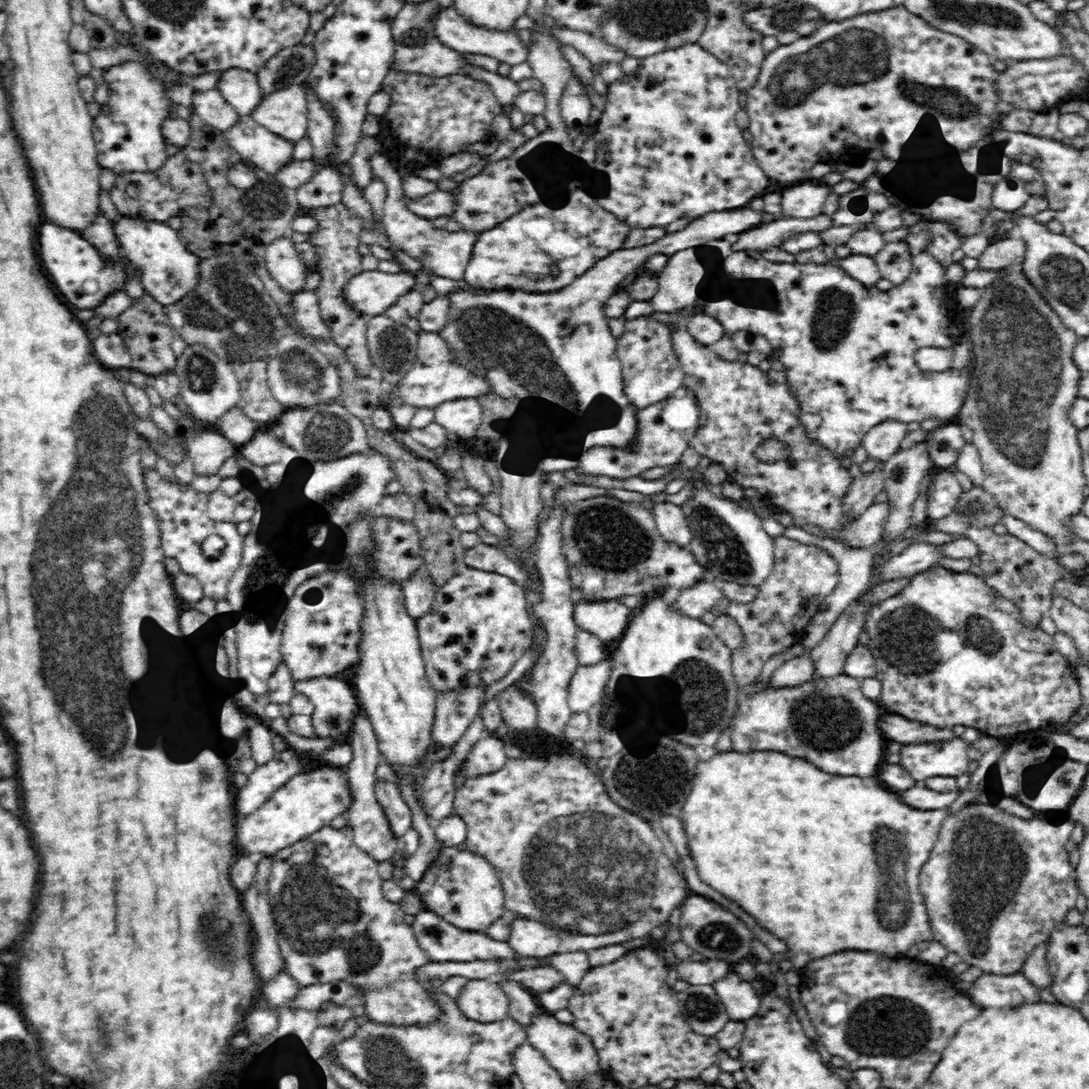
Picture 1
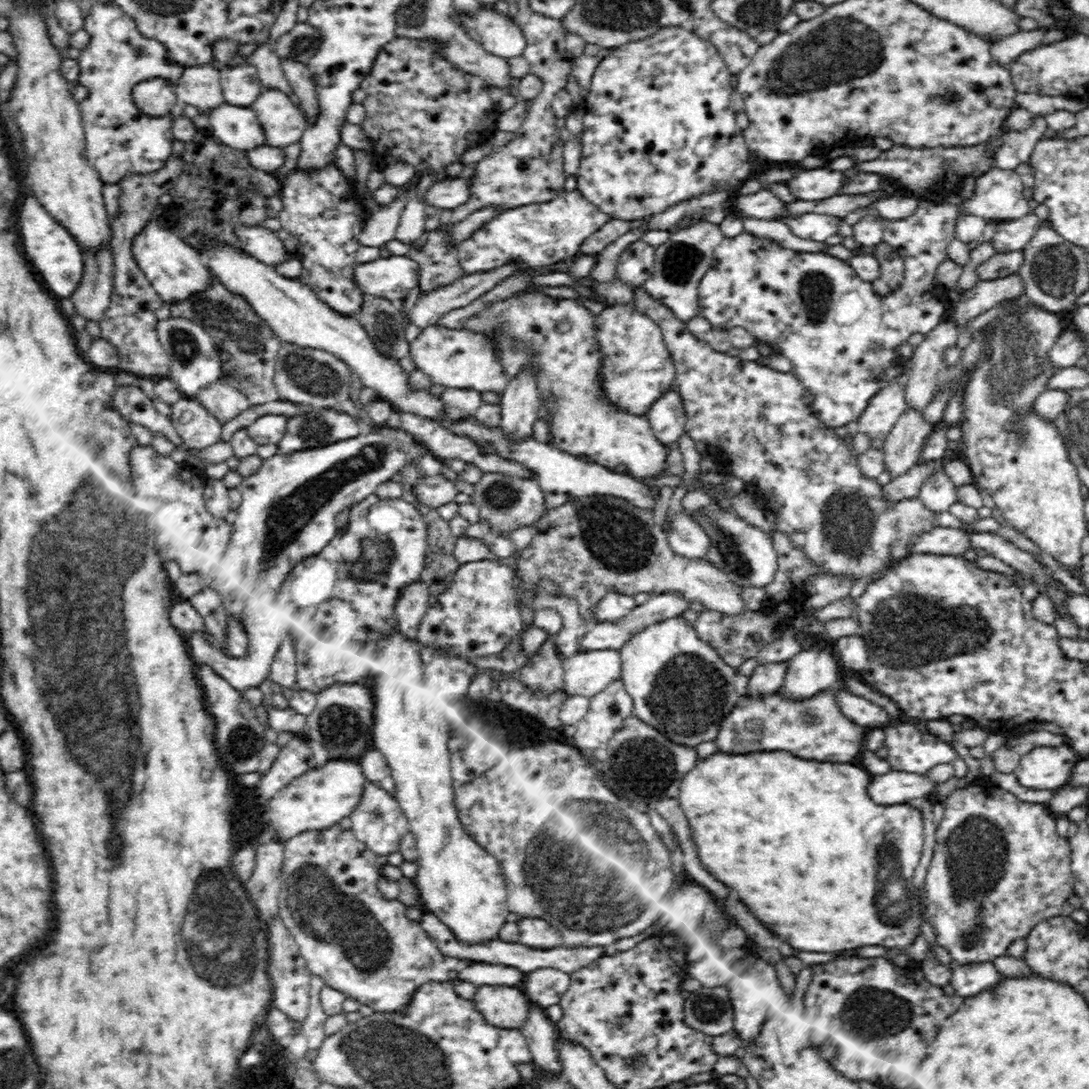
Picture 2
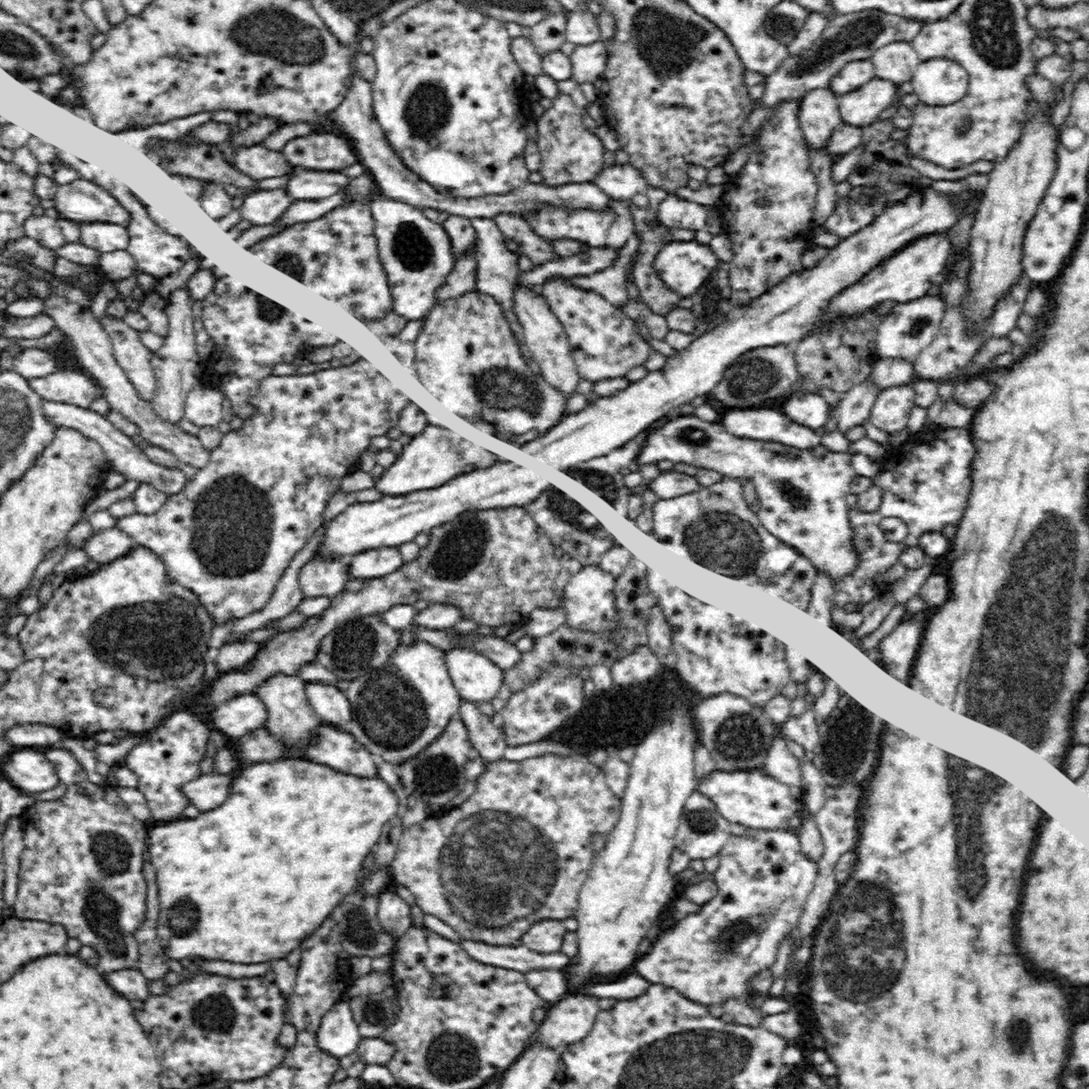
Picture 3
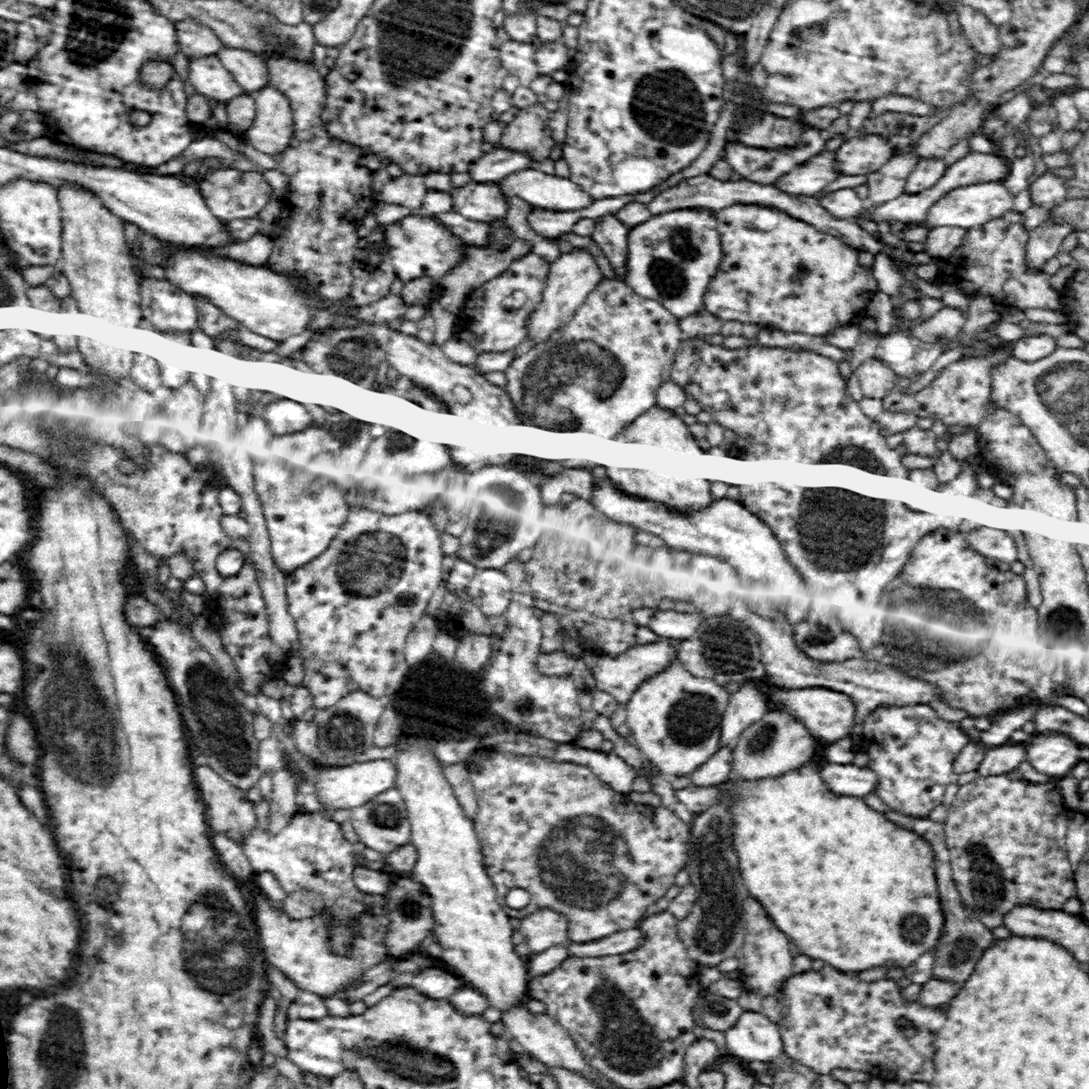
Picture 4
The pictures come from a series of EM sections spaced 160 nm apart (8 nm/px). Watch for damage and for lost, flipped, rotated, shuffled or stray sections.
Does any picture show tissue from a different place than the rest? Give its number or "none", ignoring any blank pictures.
none

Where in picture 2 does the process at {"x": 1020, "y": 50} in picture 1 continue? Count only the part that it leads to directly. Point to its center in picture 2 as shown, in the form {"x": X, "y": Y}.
{"x": 966, "y": 6}

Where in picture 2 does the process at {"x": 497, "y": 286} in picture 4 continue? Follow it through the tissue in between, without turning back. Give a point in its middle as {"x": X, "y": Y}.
{"x": 459, "y": 360}

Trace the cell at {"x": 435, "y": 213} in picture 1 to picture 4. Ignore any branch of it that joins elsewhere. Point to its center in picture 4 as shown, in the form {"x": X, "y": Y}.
{"x": 492, "y": 168}

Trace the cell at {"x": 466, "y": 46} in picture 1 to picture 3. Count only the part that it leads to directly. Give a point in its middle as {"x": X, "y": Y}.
{"x": 582, "y": 28}

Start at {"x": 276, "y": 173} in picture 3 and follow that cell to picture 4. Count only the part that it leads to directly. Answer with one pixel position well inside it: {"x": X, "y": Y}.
{"x": 865, "y": 156}

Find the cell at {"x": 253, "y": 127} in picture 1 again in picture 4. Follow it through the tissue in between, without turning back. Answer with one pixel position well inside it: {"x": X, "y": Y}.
{"x": 209, "y": 75}

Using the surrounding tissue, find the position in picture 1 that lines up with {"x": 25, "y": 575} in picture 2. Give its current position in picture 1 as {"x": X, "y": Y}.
{"x": 20, "y": 571}

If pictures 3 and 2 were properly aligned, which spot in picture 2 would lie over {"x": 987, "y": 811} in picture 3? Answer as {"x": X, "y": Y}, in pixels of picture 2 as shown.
{"x": 96, "y": 800}

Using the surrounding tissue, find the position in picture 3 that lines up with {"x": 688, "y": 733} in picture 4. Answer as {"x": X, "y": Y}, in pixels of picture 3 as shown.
{"x": 396, "y": 729}

